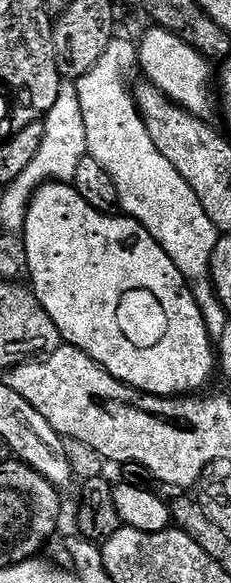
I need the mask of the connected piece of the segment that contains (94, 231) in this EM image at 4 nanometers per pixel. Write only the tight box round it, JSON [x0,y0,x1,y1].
[23,181,215,398]

